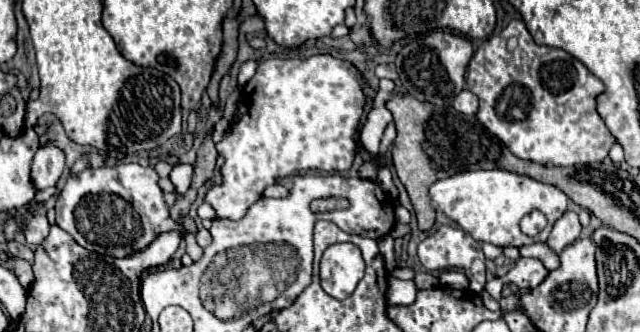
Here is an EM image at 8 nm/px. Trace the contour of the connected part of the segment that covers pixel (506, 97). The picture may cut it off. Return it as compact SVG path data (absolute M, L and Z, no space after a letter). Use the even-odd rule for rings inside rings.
M519 19L511 21L499 35L493 35L481 43L467 69L467 87L479 99L479 123L521 159L549 167L601 163L609 155L611 145L615 145L615 137L597 113L595 97L603 93L603 83L567 51L537 45L525 23ZM509 37L517 37L519 41L513 51L507 49Z

